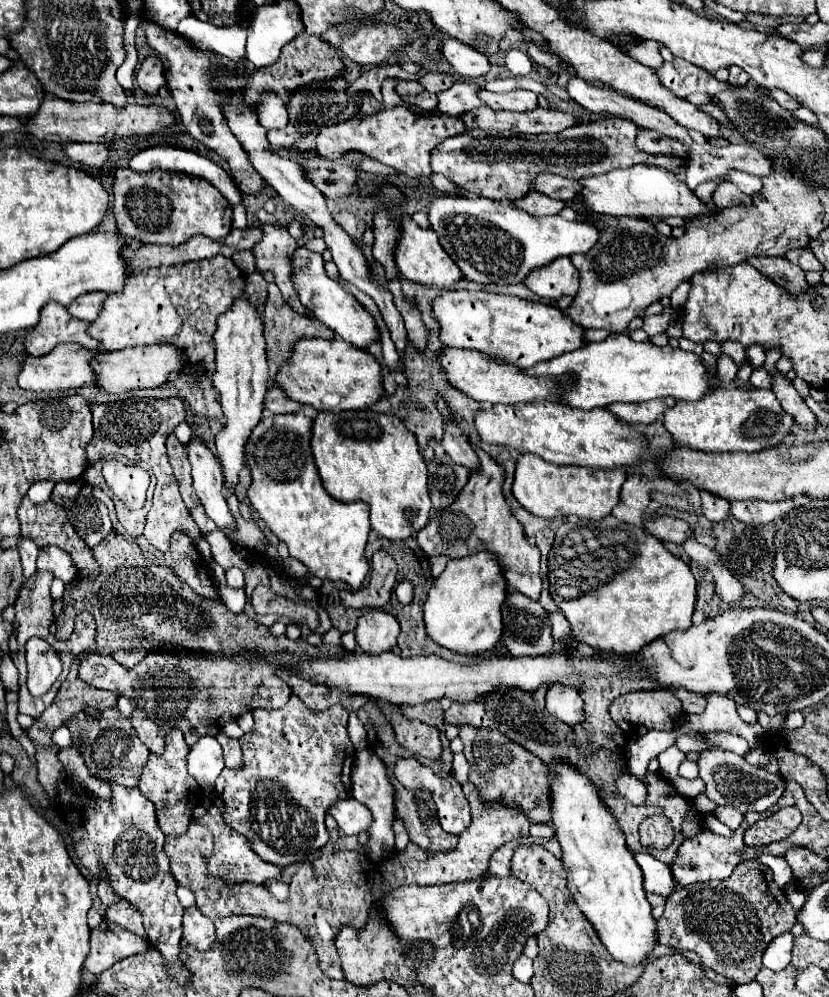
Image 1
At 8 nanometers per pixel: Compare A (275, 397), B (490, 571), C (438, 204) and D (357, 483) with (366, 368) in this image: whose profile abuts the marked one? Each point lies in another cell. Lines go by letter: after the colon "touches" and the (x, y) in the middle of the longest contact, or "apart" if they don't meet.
A: touches (286, 393)
B: apart
C: apart
D: touches (343, 410)

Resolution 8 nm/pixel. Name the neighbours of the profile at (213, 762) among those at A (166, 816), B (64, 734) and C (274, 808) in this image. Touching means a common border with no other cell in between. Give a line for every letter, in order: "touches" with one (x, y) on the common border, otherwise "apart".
A: touches (191, 774)
B: apart
C: touches (216, 779)

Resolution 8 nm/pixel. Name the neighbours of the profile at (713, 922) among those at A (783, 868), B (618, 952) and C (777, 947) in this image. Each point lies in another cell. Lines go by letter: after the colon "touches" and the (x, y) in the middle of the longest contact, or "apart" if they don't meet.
A: touches (774, 880)
B: touches (657, 932)
C: touches (767, 946)

